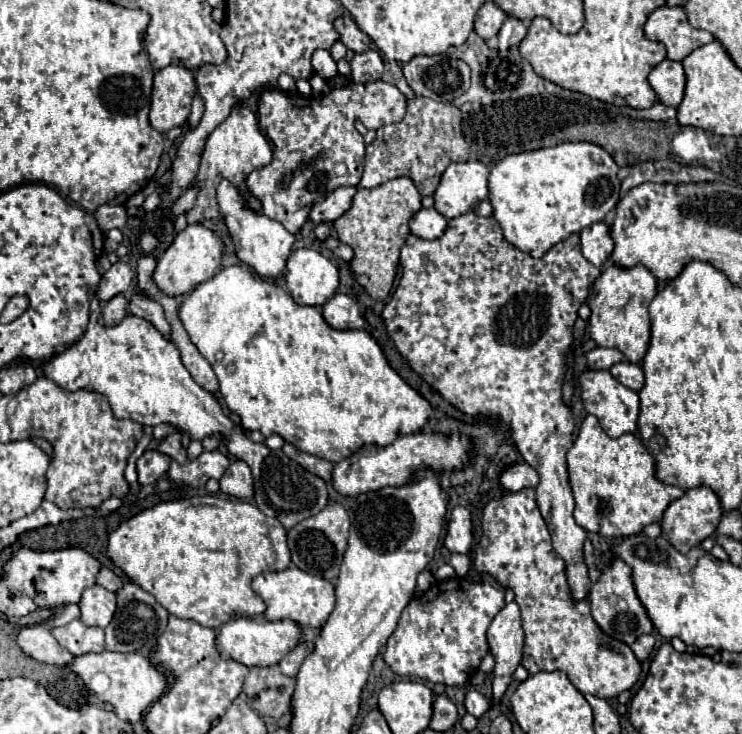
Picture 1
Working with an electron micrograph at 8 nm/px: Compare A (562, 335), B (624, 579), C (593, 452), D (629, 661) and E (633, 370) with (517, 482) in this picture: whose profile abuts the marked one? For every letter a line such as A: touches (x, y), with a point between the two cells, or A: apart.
A: touches (534, 470)
B: apart
C: apart
D: touches (520, 489)
E: apart

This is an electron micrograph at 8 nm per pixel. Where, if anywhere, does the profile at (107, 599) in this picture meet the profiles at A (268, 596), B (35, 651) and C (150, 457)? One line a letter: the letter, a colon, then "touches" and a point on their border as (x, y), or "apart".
A: apart
B: apart
C: apart

